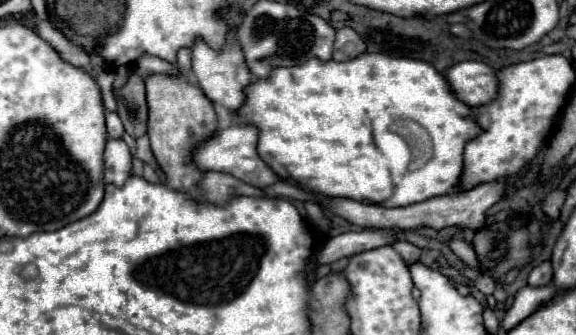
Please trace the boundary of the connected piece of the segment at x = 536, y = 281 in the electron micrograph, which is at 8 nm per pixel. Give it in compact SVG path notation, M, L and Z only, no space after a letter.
M542 261L538 267L532 269L532 285L538 287L538 285L546 285L550 283L552 279L552 265L550 261Z

